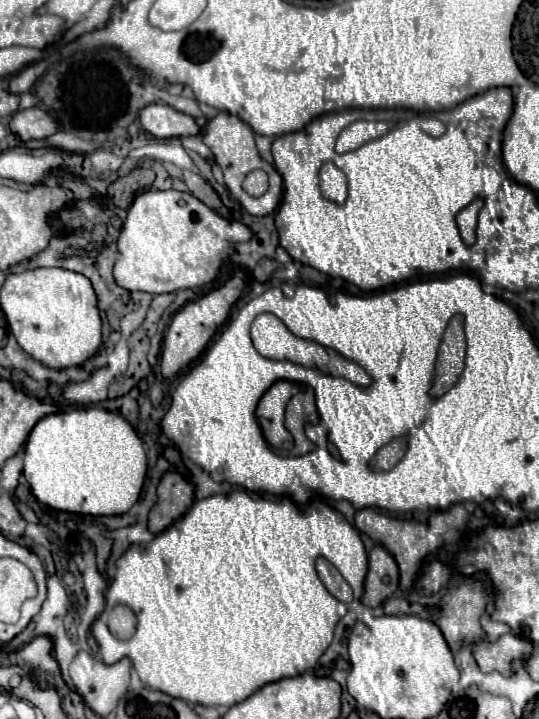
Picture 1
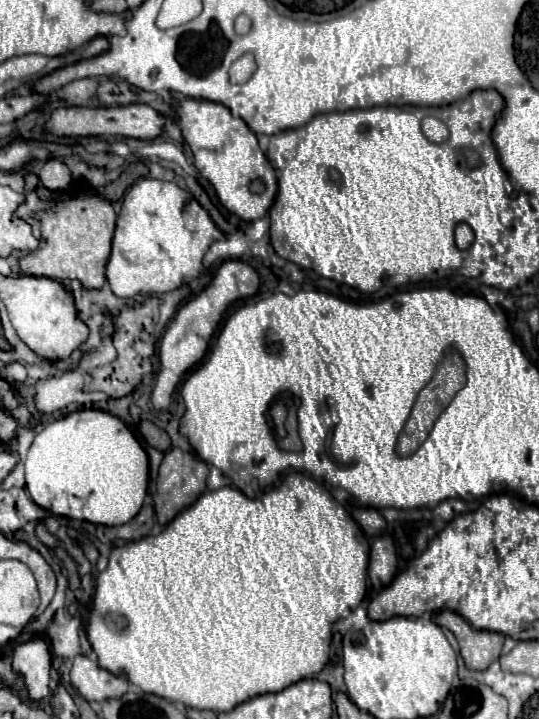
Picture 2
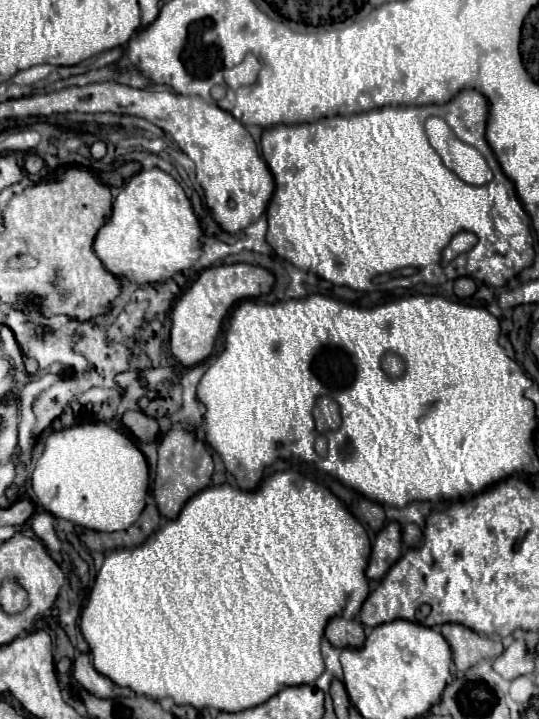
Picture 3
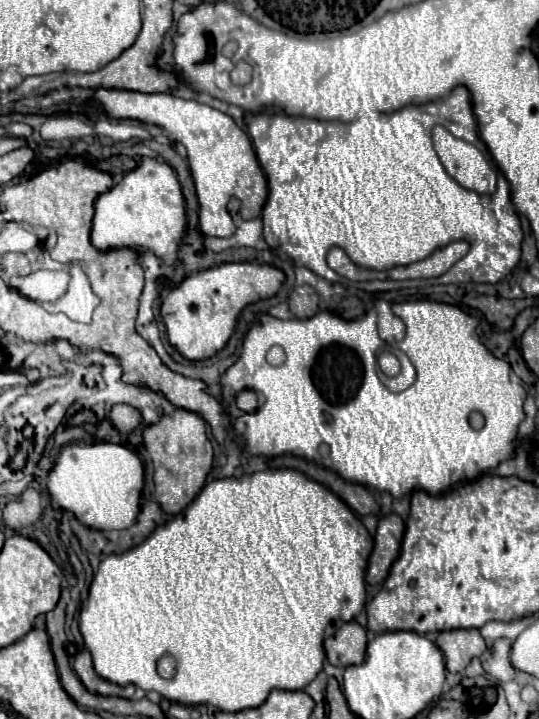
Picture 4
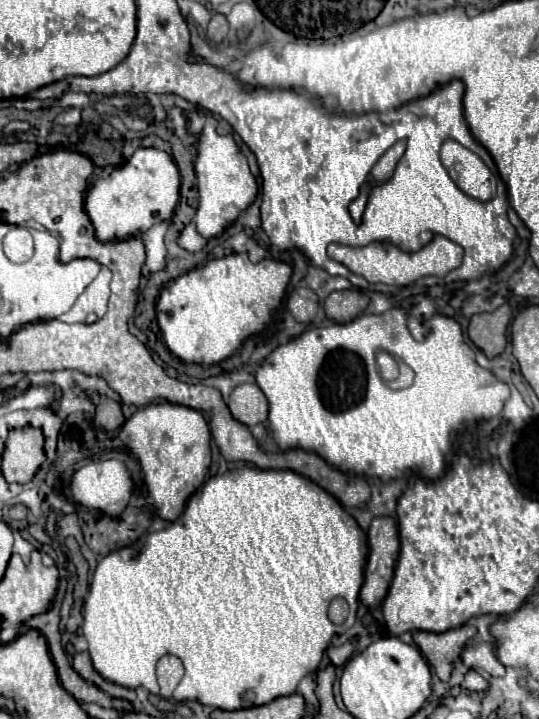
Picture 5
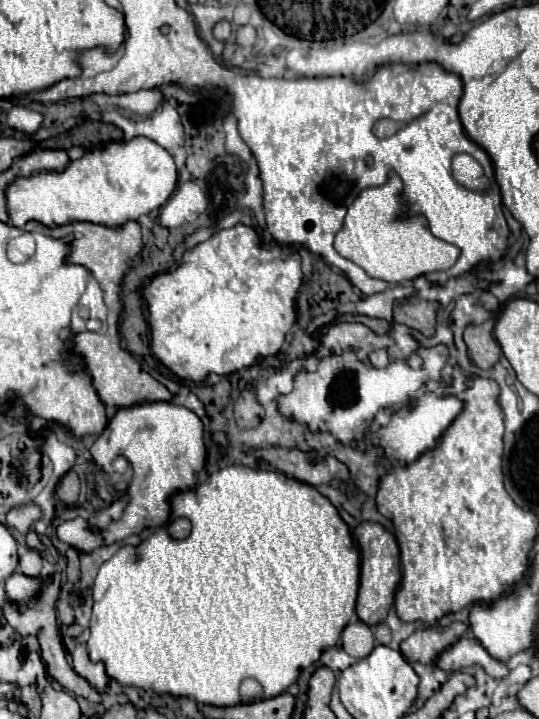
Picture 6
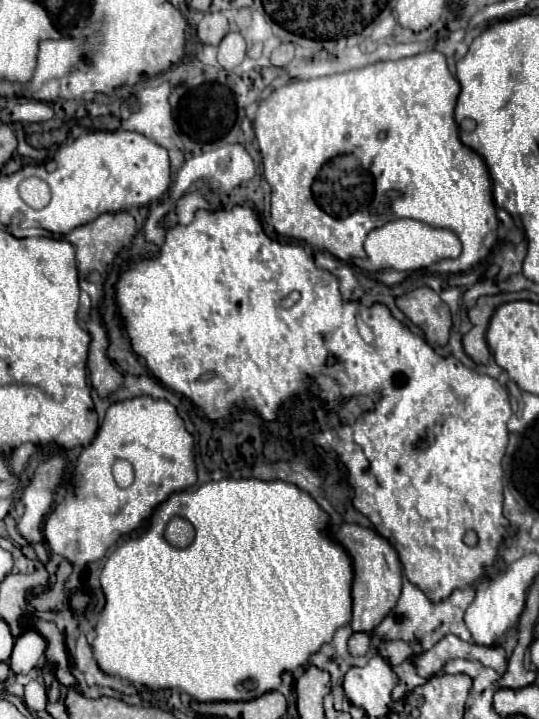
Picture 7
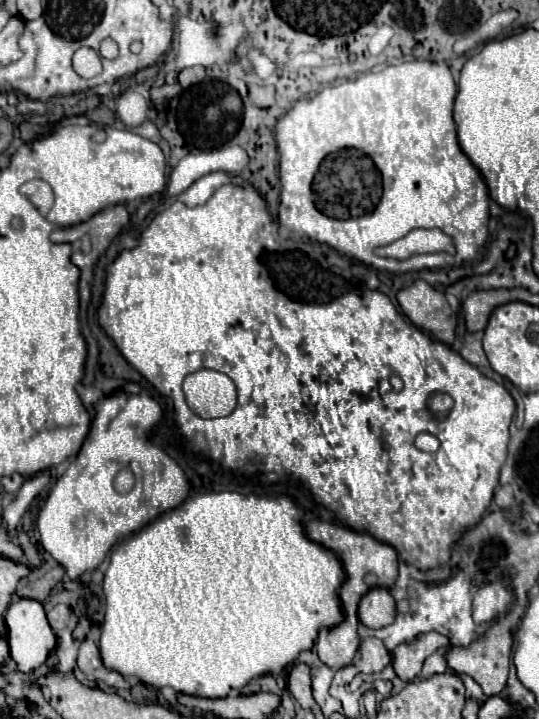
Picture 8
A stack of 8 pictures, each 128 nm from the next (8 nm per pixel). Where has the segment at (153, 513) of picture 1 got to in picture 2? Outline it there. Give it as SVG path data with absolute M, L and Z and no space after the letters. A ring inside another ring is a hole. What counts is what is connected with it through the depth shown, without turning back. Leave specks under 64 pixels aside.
M180 448L168 450L160 464L160 474L158 474L158 484L156 484L158 492L154 496L158 522L168 524L180 510L194 504L198 500L198 496L206 490L206 480L208 480L208 464L206 462L196 460L190 452L184 452Z

